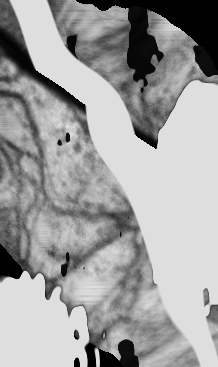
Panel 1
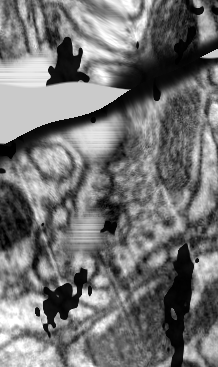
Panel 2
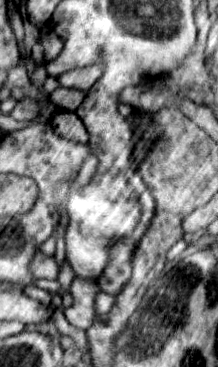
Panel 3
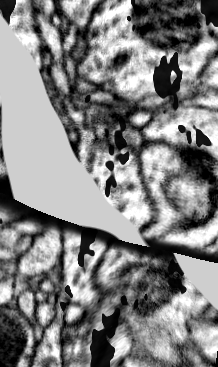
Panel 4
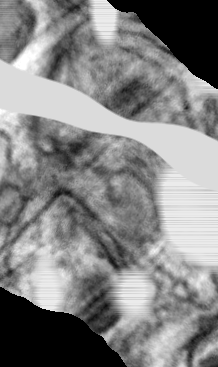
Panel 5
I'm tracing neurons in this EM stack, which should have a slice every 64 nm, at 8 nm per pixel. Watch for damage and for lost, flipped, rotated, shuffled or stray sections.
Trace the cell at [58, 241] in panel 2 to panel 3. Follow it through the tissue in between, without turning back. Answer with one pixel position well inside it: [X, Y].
[44, 267]

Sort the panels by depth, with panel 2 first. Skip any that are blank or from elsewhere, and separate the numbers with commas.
2, 5, 3, 4, 1

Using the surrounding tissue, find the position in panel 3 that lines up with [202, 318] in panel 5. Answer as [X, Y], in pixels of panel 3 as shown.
[58, 323]

